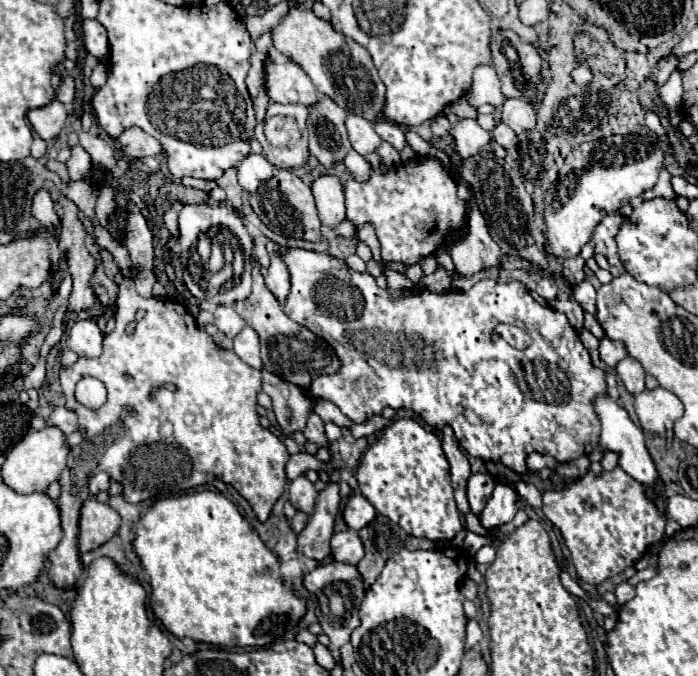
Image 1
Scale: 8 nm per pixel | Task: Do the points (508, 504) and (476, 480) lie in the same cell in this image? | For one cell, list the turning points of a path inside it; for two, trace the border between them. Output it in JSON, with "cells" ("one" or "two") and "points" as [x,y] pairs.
{"cells":"two","points":[[479,516],[480,513],[484,510],[484,507],[486,506],[488,499],[490,499],[490,497],[492,496],[496,482]]}

